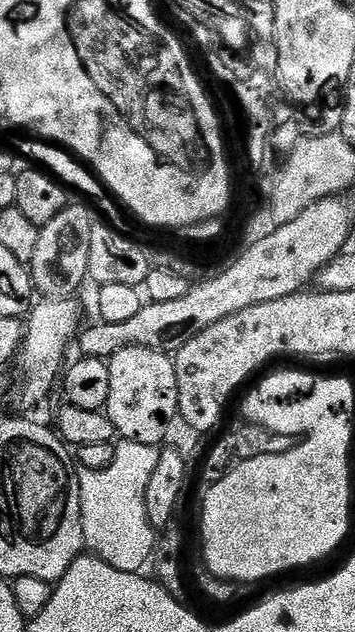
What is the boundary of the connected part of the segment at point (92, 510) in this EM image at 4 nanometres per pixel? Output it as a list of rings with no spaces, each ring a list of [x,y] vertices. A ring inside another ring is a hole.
[[[121,440],[115,447],[115,458],[111,462],[111,466],[107,466],[103,470],[81,468],[78,471],[85,547],[103,562],[115,566],[115,570],[140,573],[144,569],[141,567],[145,563],[146,567],[154,555],[155,545],[158,543],[158,533],[149,525],[145,495],[147,494],[147,482],[151,482],[151,474],[155,474],[155,466],[160,457],[161,452],[154,445]]]

